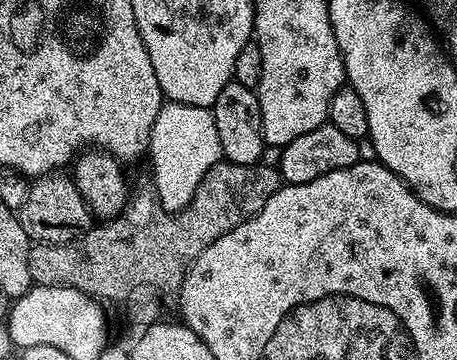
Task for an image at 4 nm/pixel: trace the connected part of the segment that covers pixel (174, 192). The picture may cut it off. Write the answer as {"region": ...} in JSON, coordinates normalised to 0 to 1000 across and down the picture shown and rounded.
{"region":[[[361,283],[341,342],[333,342],[326,436],[328,458],[337,467],[333,522],[346,542],[346,561],[361,589],[392,592],[420,564],[429,519],[438,519],[446,486],[455,486],[475,447],[488,444],[466,311],[416,289]]]}

